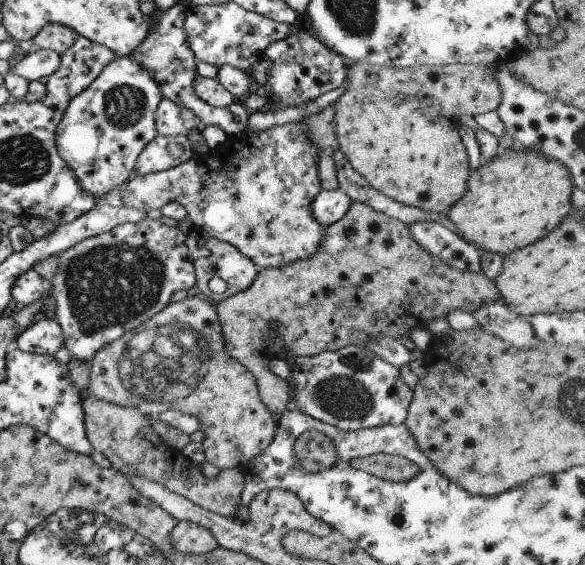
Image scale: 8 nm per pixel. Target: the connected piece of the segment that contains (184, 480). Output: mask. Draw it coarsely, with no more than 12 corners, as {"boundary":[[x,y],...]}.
{"boundary":[[82,398],[95,451],[126,476],[238,518],[244,476],[207,478],[138,408]]}

